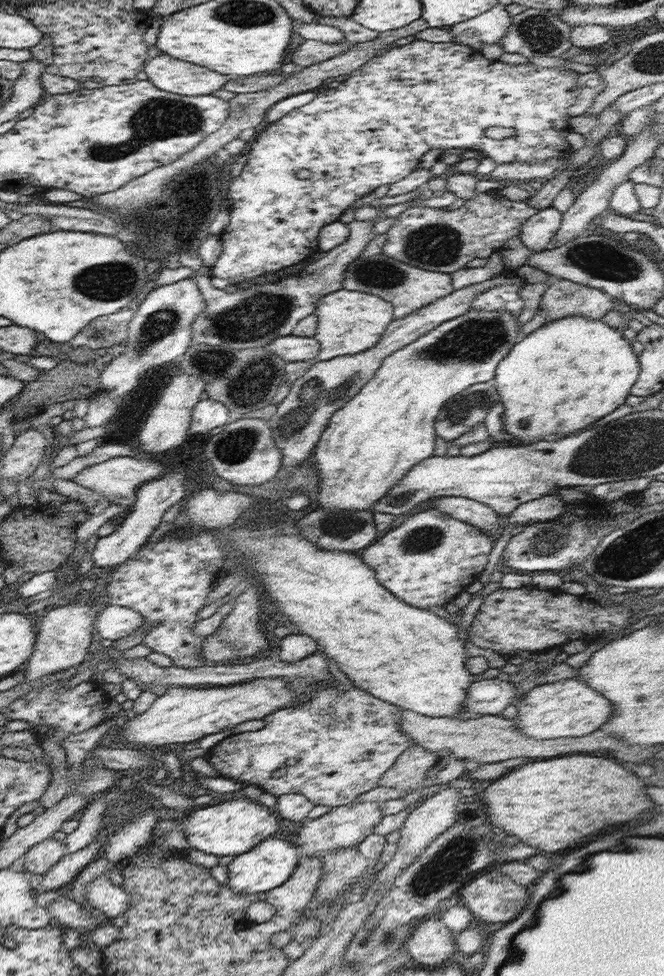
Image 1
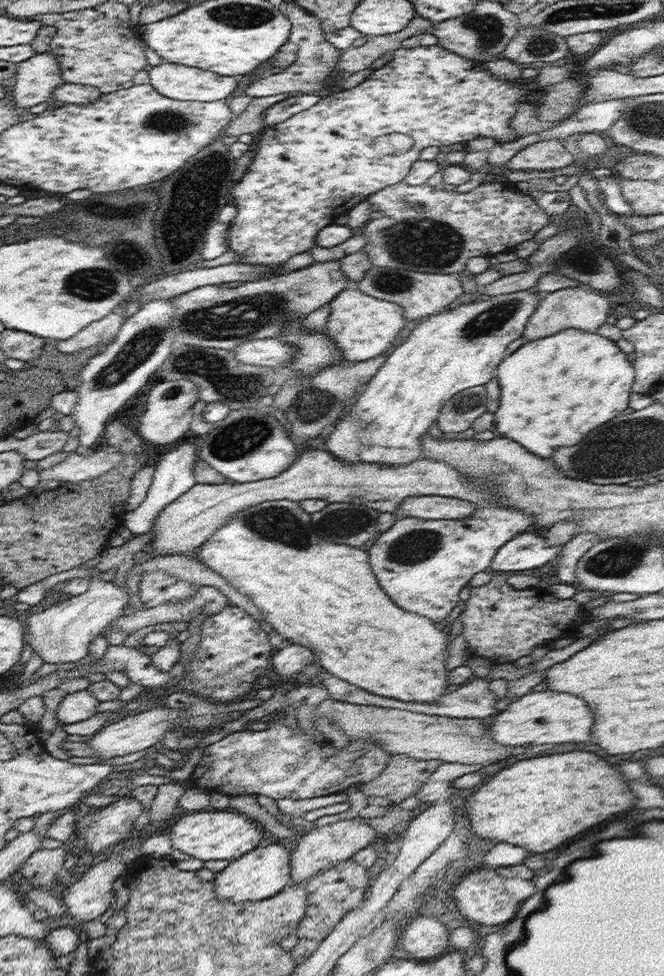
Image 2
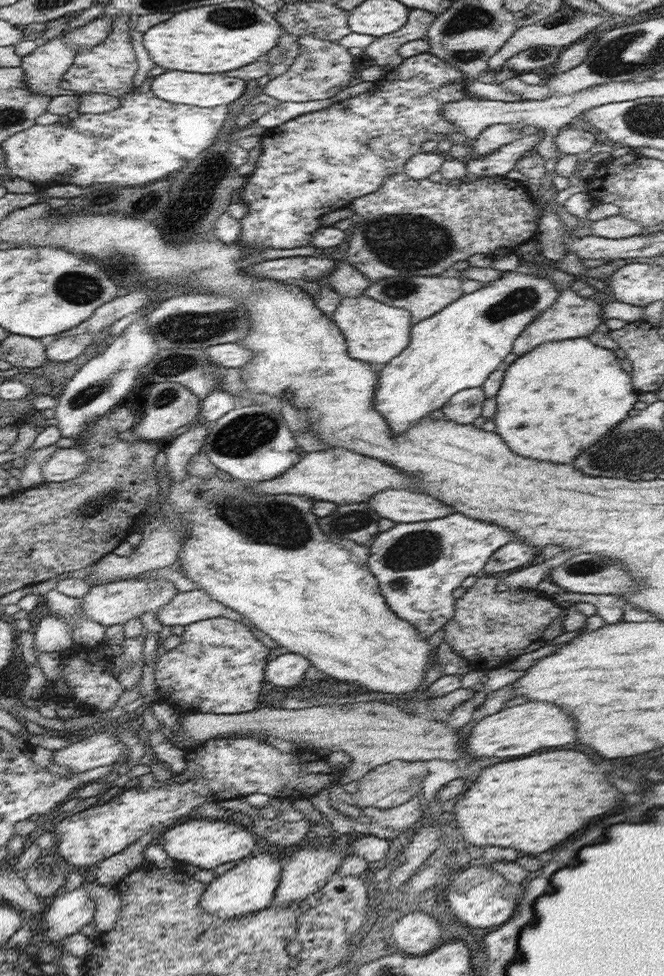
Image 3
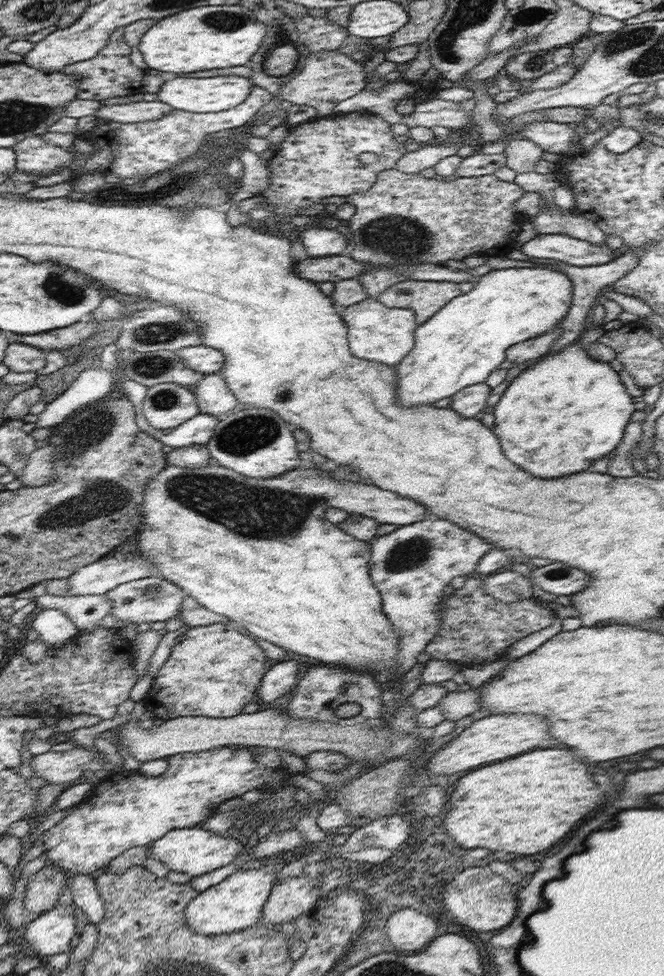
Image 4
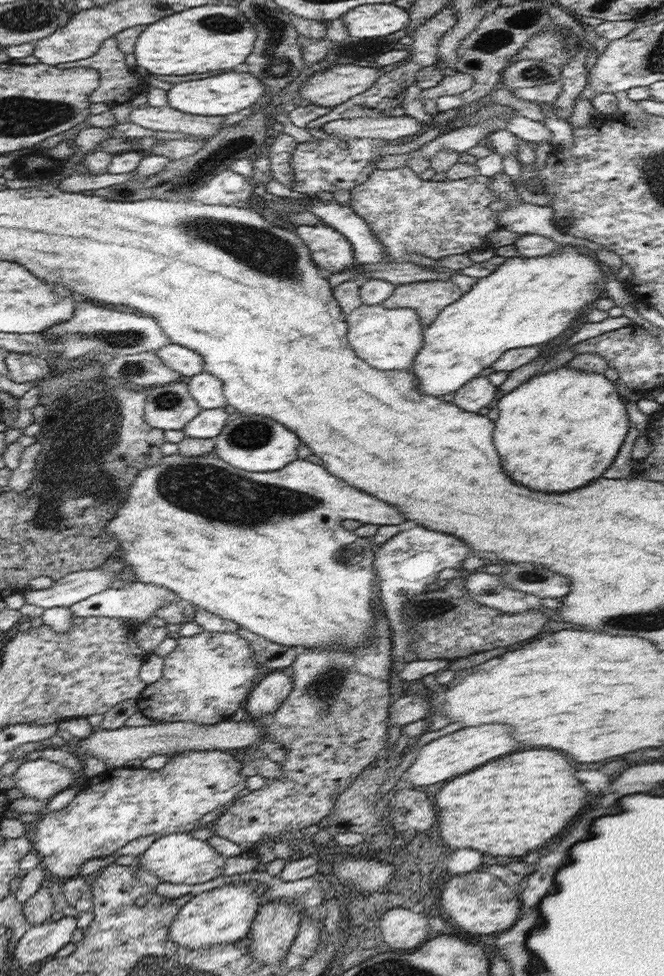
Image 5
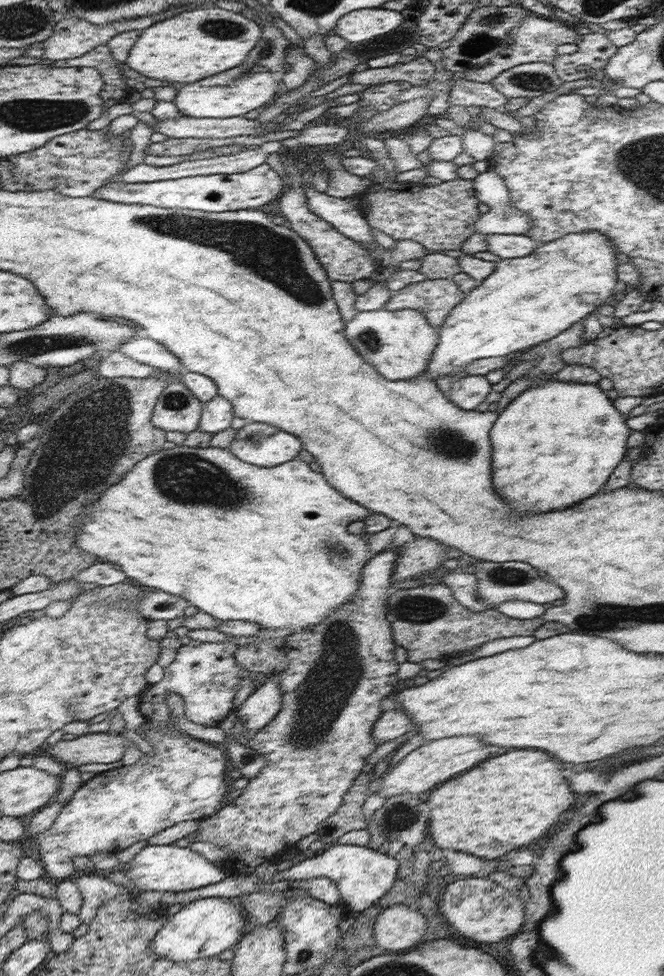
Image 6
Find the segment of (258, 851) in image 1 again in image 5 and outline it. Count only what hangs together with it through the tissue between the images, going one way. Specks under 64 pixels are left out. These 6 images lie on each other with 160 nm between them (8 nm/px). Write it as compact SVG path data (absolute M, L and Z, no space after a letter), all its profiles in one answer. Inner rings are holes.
M232 883L194 896L176 914L168 938L178 946L198 950L236 942L246 937L262 904L254 887L247 883Z

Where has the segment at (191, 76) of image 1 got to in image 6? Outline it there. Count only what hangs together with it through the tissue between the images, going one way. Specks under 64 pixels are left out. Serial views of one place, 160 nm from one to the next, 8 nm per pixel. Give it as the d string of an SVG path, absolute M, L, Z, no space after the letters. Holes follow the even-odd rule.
M240 64L225 72L185 84L178 88L176 106L182 115L194 118L230 118L245 116L248 112L259 111L266 102L272 101L278 90L278 81L271 72L262 72L262 66Z

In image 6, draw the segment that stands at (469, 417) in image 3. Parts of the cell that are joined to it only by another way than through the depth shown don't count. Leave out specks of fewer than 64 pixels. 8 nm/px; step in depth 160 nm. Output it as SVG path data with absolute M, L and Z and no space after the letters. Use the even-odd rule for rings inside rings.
M467 375L454 381L447 395L462 410L475 410L492 391L491 385L485 376Z

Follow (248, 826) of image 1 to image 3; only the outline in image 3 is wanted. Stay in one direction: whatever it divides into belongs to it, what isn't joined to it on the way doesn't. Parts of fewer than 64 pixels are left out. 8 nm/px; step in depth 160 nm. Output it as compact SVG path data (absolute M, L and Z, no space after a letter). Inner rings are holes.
M190 820L161 833L157 841L176 862L186 862L202 869L213 869L225 862L241 860L256 850L256 836L253 831L238 821L230 820Z

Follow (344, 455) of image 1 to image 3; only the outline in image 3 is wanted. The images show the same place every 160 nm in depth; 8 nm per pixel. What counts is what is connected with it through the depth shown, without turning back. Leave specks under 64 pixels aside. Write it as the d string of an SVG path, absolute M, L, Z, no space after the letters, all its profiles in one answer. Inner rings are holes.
M504 271L495 281L457 298L430 318L411 325L410 344L379 372L374 410L380 412L384 420L392 426L394 434L402 434L429 413L441 410L442 405L458 391L481 387L489 374L512 352L514 341L520 333L552 306L559 294L555 282L545 276Z

